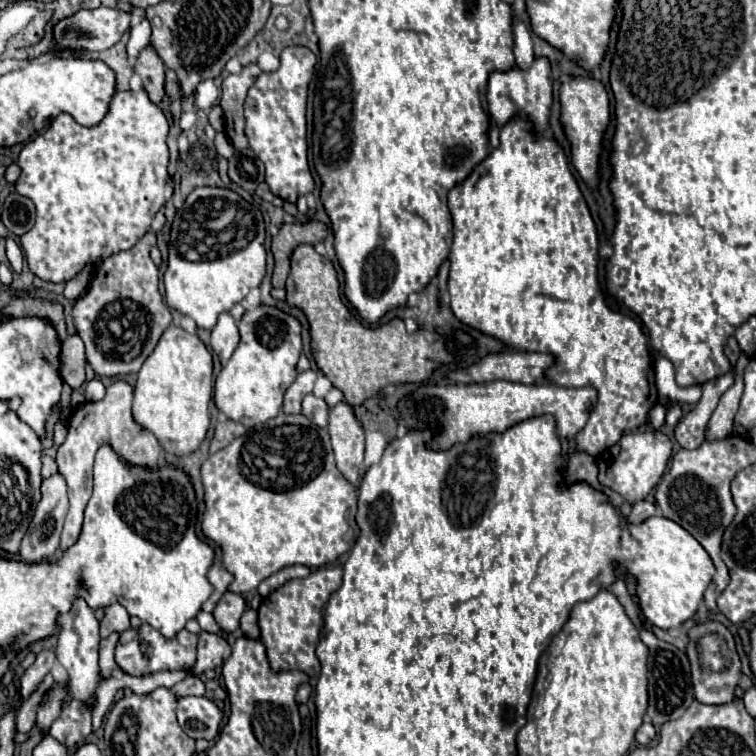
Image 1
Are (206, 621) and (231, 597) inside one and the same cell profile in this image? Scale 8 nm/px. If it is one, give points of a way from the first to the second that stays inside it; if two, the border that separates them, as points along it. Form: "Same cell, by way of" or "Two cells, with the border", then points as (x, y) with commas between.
Two cells, with the border (214, 613), (215, 620), (217, 621), (217, 624), (219, 624), (219, 626), (221, 627), (223, 634)

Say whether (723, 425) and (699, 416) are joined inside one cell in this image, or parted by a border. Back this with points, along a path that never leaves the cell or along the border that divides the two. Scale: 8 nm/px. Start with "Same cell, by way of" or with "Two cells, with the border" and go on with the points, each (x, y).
Two cells, with the border (706, 441), (705, 432), (707, 424), (715, 408), (718, 406), (722, 395), (734, 384), (735, 371), (733, 370)

